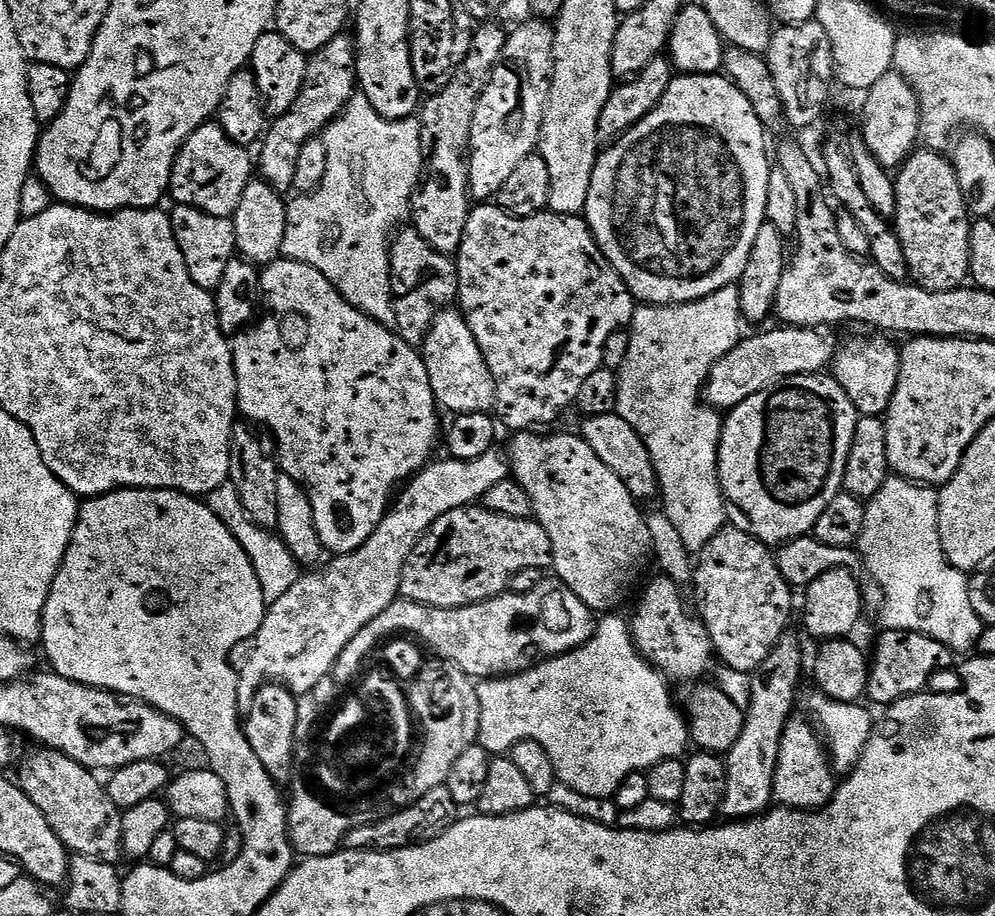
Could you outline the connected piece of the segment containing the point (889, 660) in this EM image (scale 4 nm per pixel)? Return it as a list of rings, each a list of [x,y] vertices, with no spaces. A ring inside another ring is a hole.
[[[881,631],[881,636],[876,640],[876,649],[870,652],[868,669],[867,699],[876,704],[887,706],[898,702],[907,696],[913,696],[925,691],[929,687],[928,679],[939,668],[948,668],[954,659],[951,648],[942,642],[930,638],[921,632],[893,632]]]

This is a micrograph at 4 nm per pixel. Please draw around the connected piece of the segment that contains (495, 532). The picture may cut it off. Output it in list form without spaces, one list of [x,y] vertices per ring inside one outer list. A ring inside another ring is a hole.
[[[483,506],[451,508],[429,526],[428,531],[409,554],[408,560],[404,561],[399,595],[405,600],[413,600],[431,608],[461,608],[504,595],[509,591],[514,574],[531,568],[552,568],[550,538],[544,527],[536,523],[535,519],[506,518]]]

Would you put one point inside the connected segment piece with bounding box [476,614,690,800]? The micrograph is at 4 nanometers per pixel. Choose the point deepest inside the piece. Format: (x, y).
(601, 711)

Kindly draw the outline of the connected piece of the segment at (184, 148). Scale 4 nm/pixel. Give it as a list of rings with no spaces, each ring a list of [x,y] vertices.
[[[219,123],[203,124],[188,135],[177,151],[168,183],[170,196],[176,199],[177,205],[185,204],[211,216],[235,217],[238,202],[242,202],[242,190],[246,190],[254,176],[254,160],[248,157],[248,152],[245,145],[235,144],[220,129]]]

